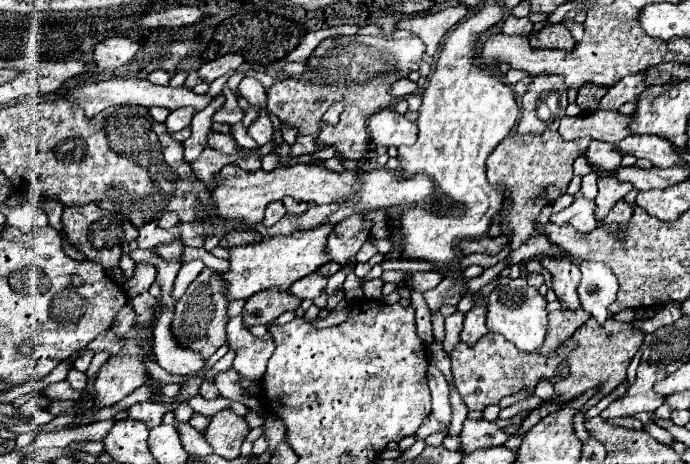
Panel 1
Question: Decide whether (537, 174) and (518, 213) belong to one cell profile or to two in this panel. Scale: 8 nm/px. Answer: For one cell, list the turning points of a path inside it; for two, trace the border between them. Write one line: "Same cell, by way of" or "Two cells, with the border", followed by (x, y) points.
Same cell, by way of (521, 191)

